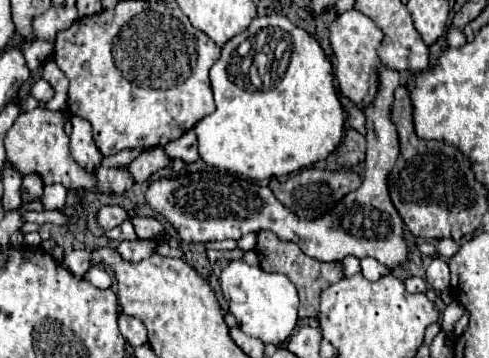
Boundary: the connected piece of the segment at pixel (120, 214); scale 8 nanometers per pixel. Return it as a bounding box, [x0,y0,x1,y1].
[97,205,127,231]

